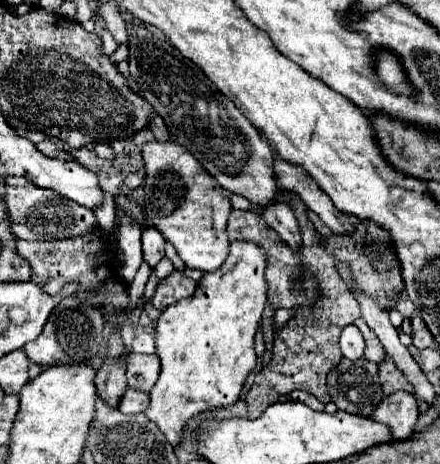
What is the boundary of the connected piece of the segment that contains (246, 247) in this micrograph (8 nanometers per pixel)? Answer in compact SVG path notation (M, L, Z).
M248 240L232 242L230 258L218 272L206 272L196 286L196 292L168 306L158 322L156 322L156 354L160 356L162 370L160 378L150 390L150 404L146 408L146 416L160 426L162 434L170 440L172 446L180 444L184 424L204 410L214 410L218 406L232 406L242 392L242 386L248 374L256 368L256 352L254 352L254 334L258 330L266 298L268 298L268 284L264 280L266 270L266 254L260 246Z

